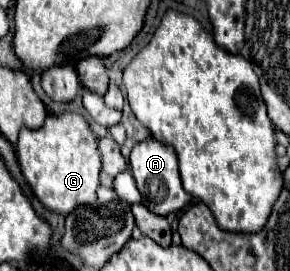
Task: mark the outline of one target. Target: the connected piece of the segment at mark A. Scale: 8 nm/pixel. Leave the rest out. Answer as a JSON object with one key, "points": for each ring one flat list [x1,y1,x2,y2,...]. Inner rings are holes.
{"points":[[151,136,143,142,137,142,129,156,129,172,131,172,139,192,143,194,143,204,159,216,177,212,177,210,185,208,191,200,191,196,181,186,181,178,179,178,179,170,177,170,177,154,169,144,163,144]]}

